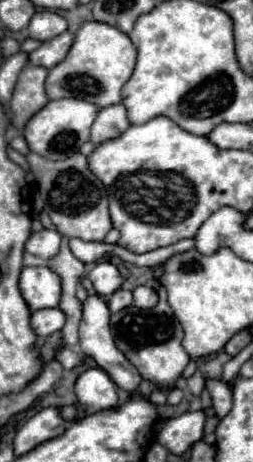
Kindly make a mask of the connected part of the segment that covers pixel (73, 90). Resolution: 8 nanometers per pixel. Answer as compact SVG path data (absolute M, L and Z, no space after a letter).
M95 20L85 22L77 30L75 42L69 54L65 56L65 60L49 70L49 76L45 82L47 96L51 100L69 98L69 96L81 98L97 104L99 108L119 104L121 86L125 86L125 82L131 78L135 58L137 58L137 50L125 32L103 22L95 22Z

